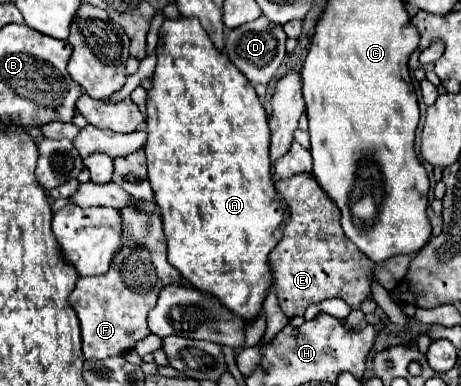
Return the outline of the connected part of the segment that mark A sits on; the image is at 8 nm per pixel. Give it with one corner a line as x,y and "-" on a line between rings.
177,18
161,24
159,46
155,48
157,68
147,90
147,170
161,208
169,262
195,288
211,292
221,304
241,318
253,320
263,310
263,300
271,288
267,264
269,252
279,242
279,228
285,226
285,204
273,180
269,160
269,126
255,88
237,66
219,52
197,18

